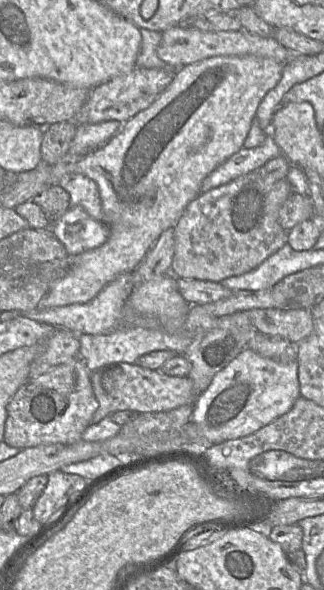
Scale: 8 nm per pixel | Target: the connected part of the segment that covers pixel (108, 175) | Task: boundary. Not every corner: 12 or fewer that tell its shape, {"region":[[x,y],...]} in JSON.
{"region":[[284,65],[181,67],[107,143],[51,168],[96,182],[109,236],[38,308],[133,273],[243,147]]}

